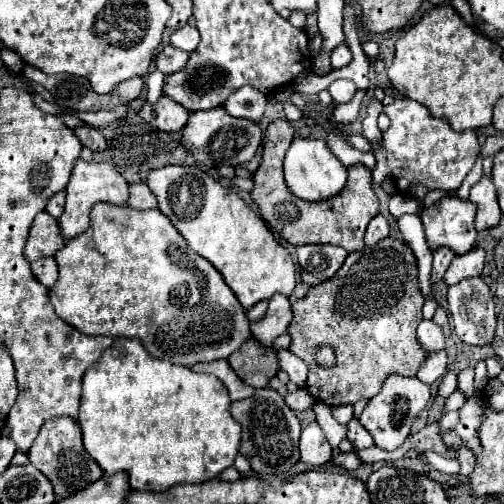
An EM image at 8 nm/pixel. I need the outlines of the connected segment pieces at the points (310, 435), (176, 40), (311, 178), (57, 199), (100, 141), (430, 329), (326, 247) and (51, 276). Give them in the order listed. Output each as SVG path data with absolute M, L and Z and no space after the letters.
M312 422L302 430L300 456L302 456L300 460L304 464L310 464L310 466L324 466L326 462L330 462L332 446L328 444L318 422Z
M182 26L178 30L172 32L170 36L170 44L176 46L178 50L186 50L186 52L194 52L196 46L200 44L200 34L198 34L198 28L196 26Z
M294 138L284 160L284 178L292 194L306 202L322 202L338 194L346 184L346 166L332 154L324 140Z
M60 190L60 192L52 194L52 198L48 200L46 212L48 212L48 214L52 214L54 218L60 218L60 214L62 214L62 210L64 210L64 196L66 196L66 192L64 192L64 190Z
M82 124L74 130L74 134L80 138L80 142L90 148L92 152L102 152L106 148L106 140L98 128L92 128L88 124Z
M422 320L420 326L418 326L418 342L428 354L444 350L442 328L436 326L432 320Z
M306 244L296 248L296 256L302 266L302 280L308 286L318 286L336 274L348 252L330 244Z
M38 258L30 264L30 270L32 270L32 276L46 288L52 288L58 278L58 264L54 258Z

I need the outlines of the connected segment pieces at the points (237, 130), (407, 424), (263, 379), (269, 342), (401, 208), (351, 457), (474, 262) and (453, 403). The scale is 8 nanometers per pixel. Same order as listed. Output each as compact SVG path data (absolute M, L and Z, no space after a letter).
M222 106L212 110L200 110L192 112L190 120L182 132L182 146L202 164L206 166L240 166L254 158L258 148L262 146L262 128L254 122L232 118Z
M394 374L392 378L388 378L388 382L384 382L384 390L376 394L364 408L364 412L358 416L358 422L372 434L378 448L396 450L408 438L414 418L426 406L428 400L430 400L430 388L424 382L420 382L418 378L406 378Z
M254 338L244 342L238 352L228 358L232 370L254 388L266 388L270 378L278 372L278 358L274 350L264 350Z
M276 294L270 300L270 308L264 314L264 318L258 322L250 322L250 330L264 348L272 348L274 340L286 332L290 320L292 320L290 300L282 294Z
M392 194L390 202L388 202L388 210L394 218L400 218L402 214L410 214L410 212L420 212L418 202L412 196L402 196L402 194Z
M340 452L334 460L332 460L336 466L342 466L342 468L346 468L346 470L356 470L362 462L360 462L360 458L354 454L354 452L350 452L350 454L346 454L346 452Z
M474 248L470 252L462 254L462 256L456 256L452 260L450 268L444 274L444 282L448 286L452 286L452 284L458 284L464 278L480 276L482 274L482 268L484 268L484 260L486 260L486 254L480 248Z
M457 388L450 397L445 400L443 412L460 409L466 403L467 397Z

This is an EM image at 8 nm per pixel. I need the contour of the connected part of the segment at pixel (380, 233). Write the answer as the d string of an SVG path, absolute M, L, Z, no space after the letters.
M376 214L374 218L372 218L372 222L368 224L368 228L366 228L366 234L364 234L364 242L368 244L368 246L372 246L372 244L376 244L378 240L382 240L382 238L386 238L388 236L388 222L386 222L386 218L382 216L382 214Z

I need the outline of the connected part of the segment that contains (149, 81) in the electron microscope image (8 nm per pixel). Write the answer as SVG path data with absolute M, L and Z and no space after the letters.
M158 70L146 76L146 100L148 102L156 102L162 96L162 84L164 84L164 74L160 74Z

